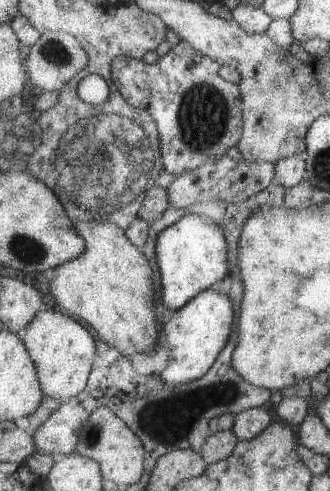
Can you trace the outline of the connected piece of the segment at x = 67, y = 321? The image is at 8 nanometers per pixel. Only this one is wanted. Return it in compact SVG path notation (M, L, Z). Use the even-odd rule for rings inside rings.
M44 308L25 329L23 339L36 363L45 397L51 396L67 402L88 386L90 375L95 369L97 351L93 335L79 323L61 309Z

